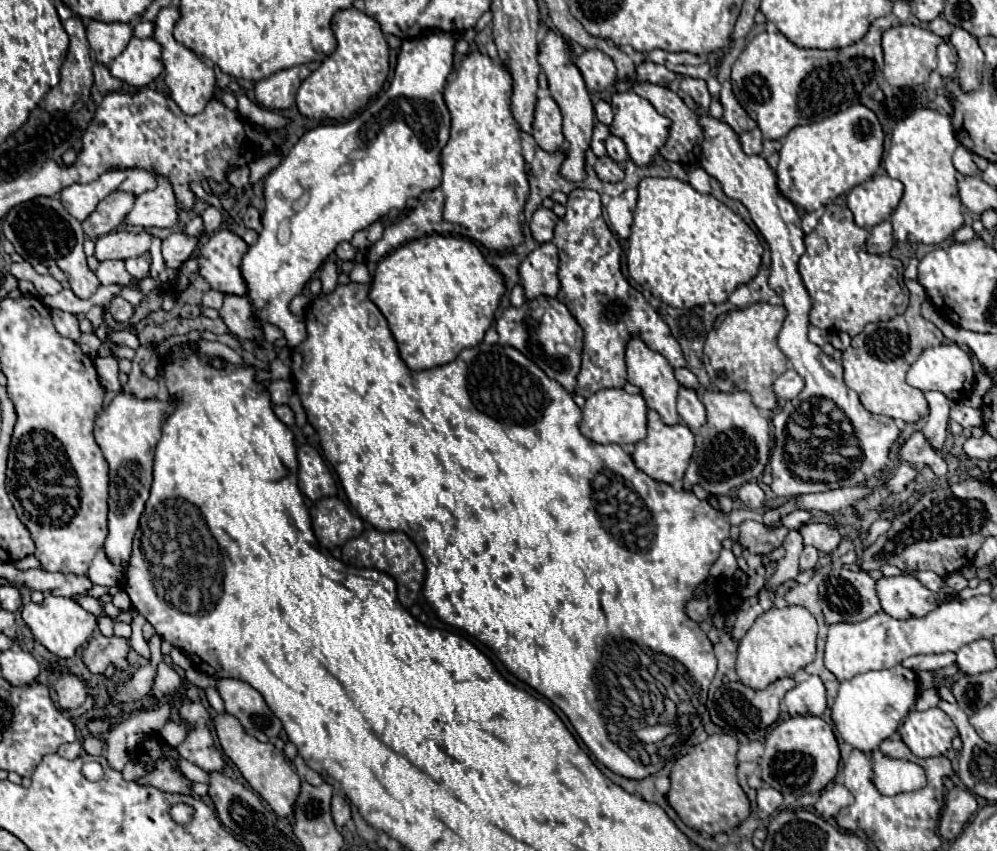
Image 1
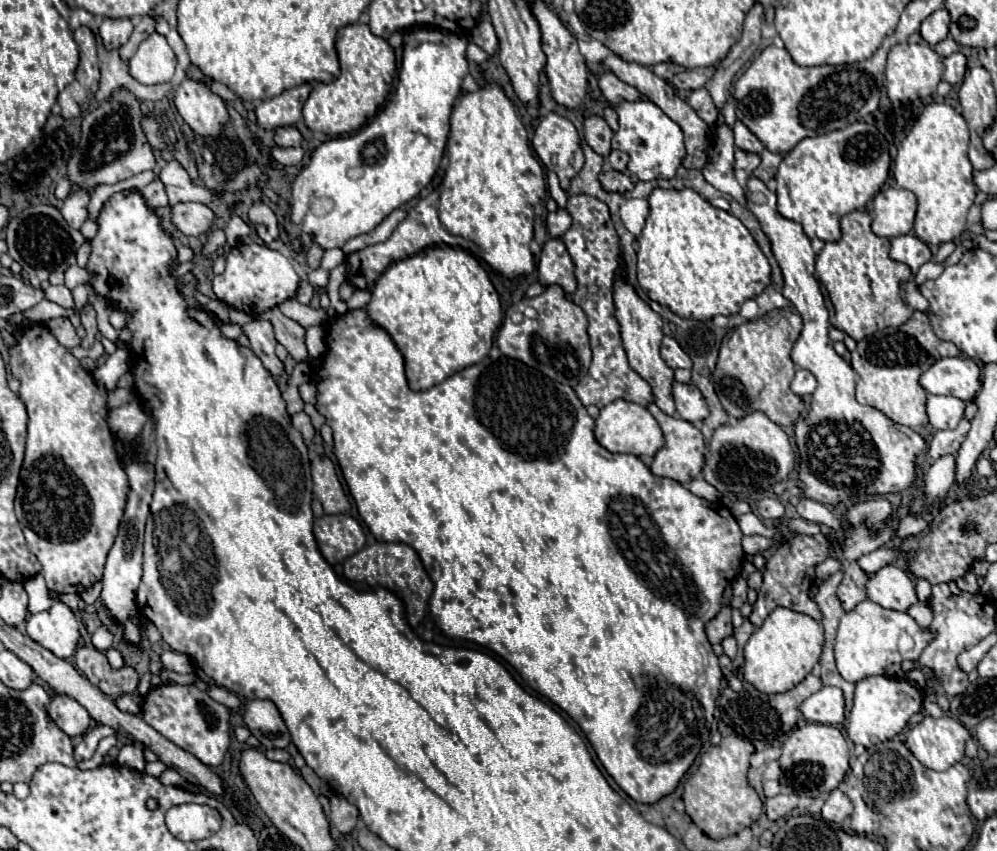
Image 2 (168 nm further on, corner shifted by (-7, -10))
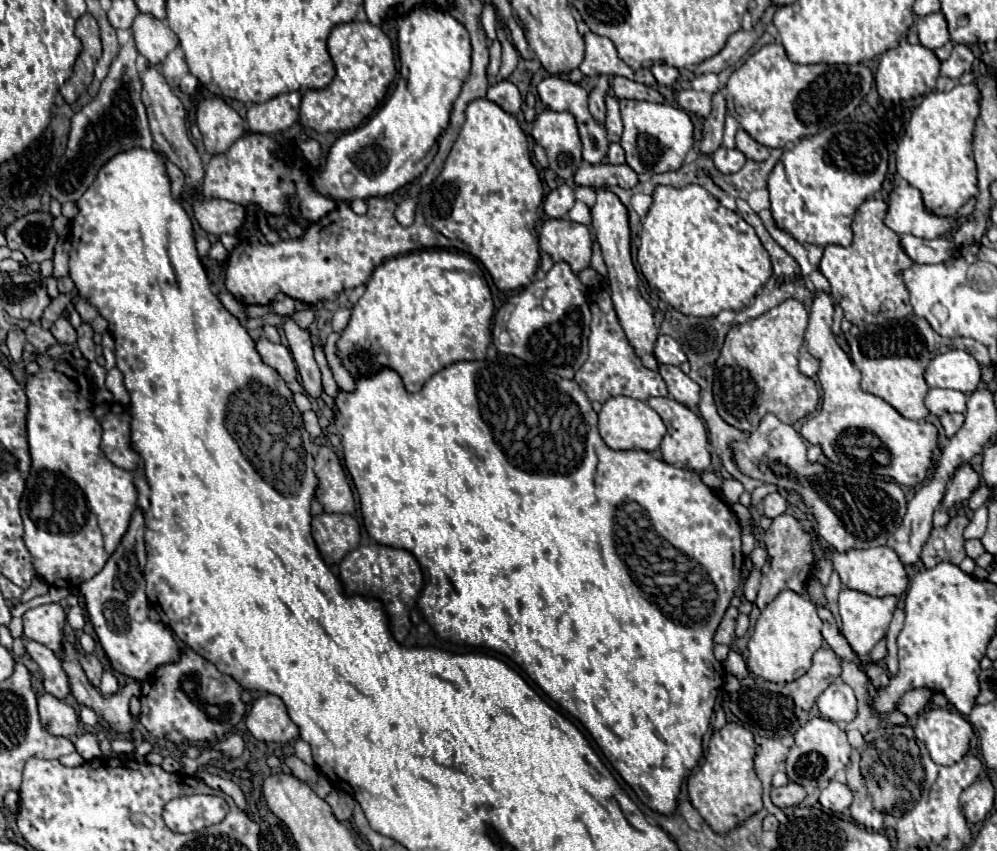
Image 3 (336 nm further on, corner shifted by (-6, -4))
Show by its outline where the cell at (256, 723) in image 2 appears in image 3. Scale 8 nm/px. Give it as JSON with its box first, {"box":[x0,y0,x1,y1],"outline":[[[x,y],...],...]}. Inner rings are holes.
{"box":[246,695,298,743],"outline":[[[262,695],[252,703],[246,727],[258,741],[266,743],[286,743],[298,737],[298,727],[290,721],[282,699],[276,695]]]}

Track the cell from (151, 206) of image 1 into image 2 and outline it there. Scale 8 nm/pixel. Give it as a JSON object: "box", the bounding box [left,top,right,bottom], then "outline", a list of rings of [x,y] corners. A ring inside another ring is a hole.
{"box":[171,203,215,235],"outline":[[[177,203],[171,209],[173,223],[183,235],[203,235],[215,225],[215,213],[203,203]]]}

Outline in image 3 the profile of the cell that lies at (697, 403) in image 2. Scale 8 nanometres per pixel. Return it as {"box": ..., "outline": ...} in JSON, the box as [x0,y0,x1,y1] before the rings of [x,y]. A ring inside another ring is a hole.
{"box":[660,363,700,409],"outline":[[[660,363],[660,375],[666,381],[670,395],[678,403],[682,403],[682,405],[686,405],[690,409],[694,409],[698,405],[698,401],[700,401],[700,387],[698,387],[698,383],[694,383],[678,367],[674,367],[674,365],[662,365]]]}

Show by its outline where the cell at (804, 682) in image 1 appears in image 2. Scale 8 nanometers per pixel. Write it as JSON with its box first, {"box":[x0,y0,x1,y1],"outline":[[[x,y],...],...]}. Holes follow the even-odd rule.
{"box":[801,685,845,725],"outline":[[[825,685],[821,691],[813,693],[803,705],[801,713],[805,719],[815,723],[839,725],[845,723],[845,699],[839,687]]]}

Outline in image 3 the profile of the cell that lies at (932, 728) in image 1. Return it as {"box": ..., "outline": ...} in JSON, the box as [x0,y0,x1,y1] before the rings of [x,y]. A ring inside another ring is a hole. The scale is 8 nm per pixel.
{"box":[914,707,974,765],"outline":[[[926,707],[914,723],[914,733],[938,765],[960,761],[968,753],[968,741],[974,735],[972,725],[960,713],[944,707]]]}

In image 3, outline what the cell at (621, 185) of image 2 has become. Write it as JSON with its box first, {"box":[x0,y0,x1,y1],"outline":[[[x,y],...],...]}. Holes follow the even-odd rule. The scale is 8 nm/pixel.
{"box":[574,163,638,189],"outline":[[[582,163],[574,175],[576,185],[588,187],[608,187],[618,185],[624,189],[632,189],[638,183],[638,175],[628,165],[610,165],[610,163]]]}

